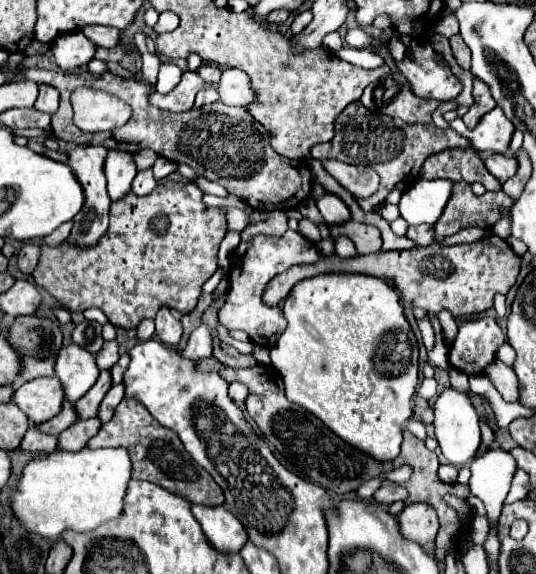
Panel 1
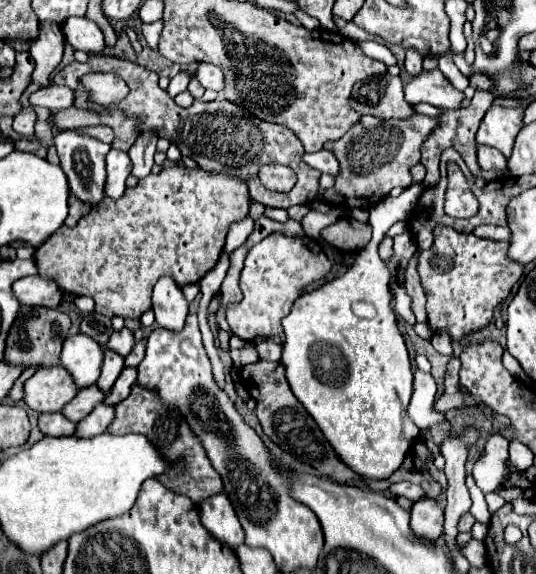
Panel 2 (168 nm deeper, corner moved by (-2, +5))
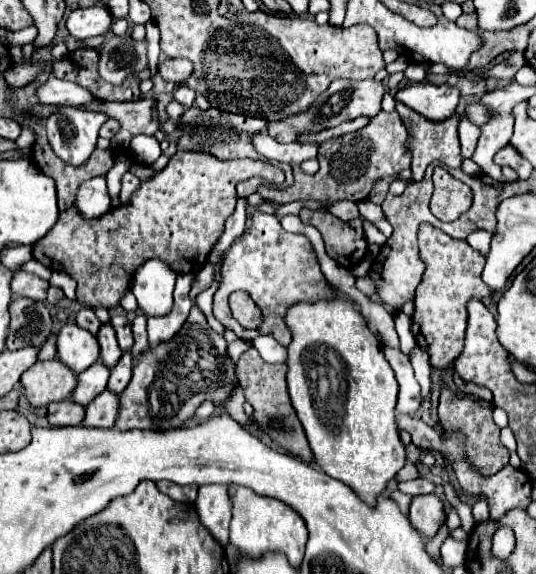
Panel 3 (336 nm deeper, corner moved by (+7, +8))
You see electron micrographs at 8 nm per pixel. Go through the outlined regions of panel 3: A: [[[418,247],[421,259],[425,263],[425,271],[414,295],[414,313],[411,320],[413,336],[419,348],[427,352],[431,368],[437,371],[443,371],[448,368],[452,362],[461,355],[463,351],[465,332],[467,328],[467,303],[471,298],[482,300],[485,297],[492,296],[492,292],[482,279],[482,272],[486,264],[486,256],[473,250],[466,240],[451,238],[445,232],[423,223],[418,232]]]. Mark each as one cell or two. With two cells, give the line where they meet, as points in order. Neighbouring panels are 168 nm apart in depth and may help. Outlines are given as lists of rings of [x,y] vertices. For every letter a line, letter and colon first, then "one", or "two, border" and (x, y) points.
A: one

